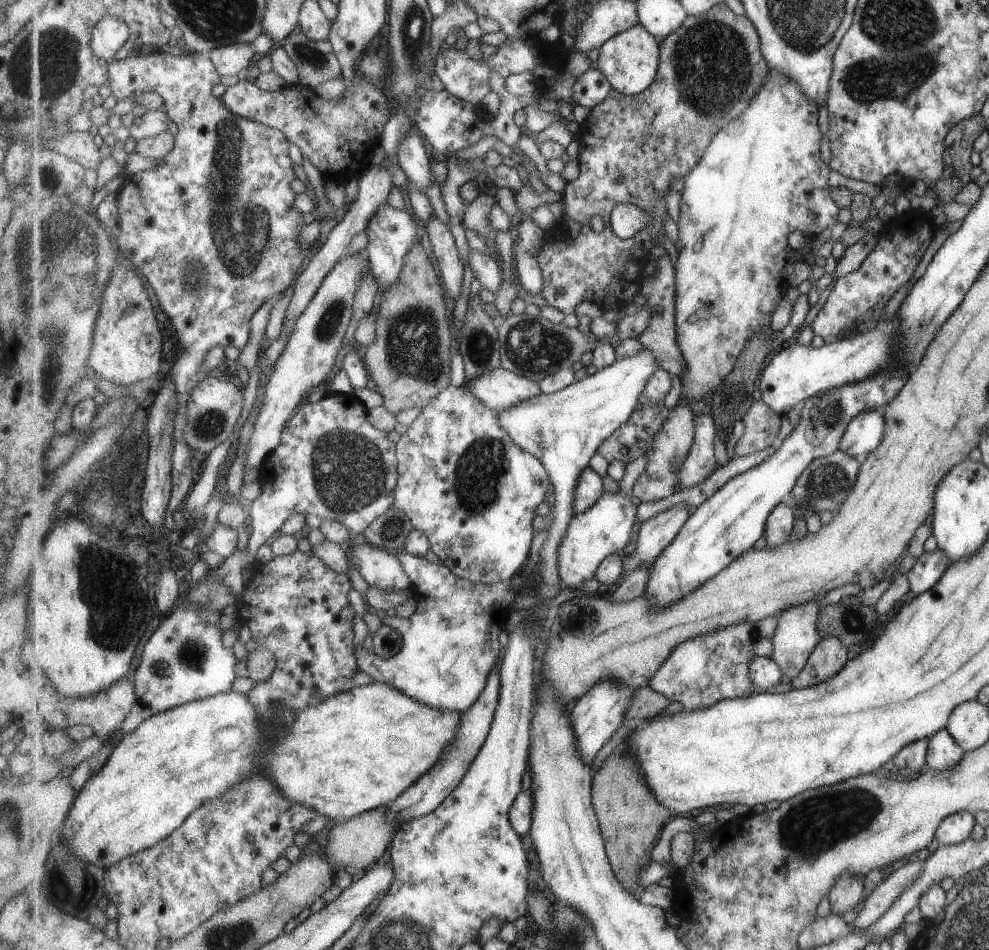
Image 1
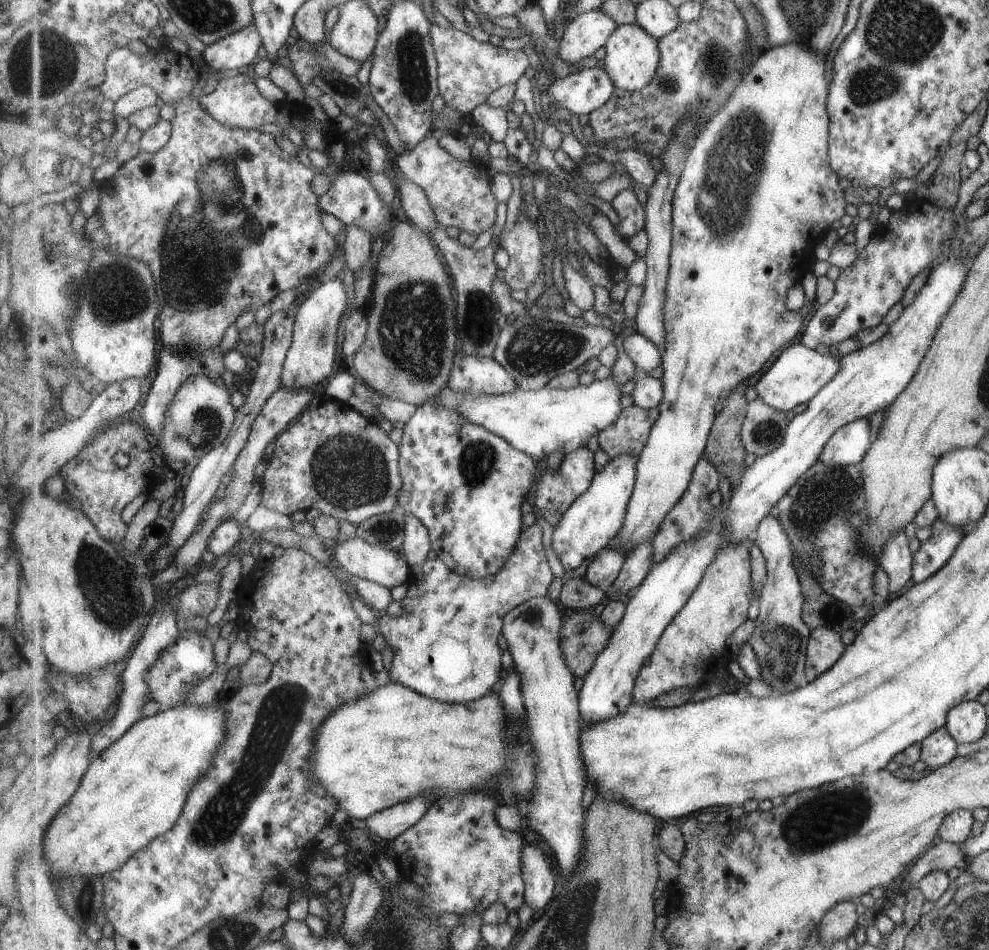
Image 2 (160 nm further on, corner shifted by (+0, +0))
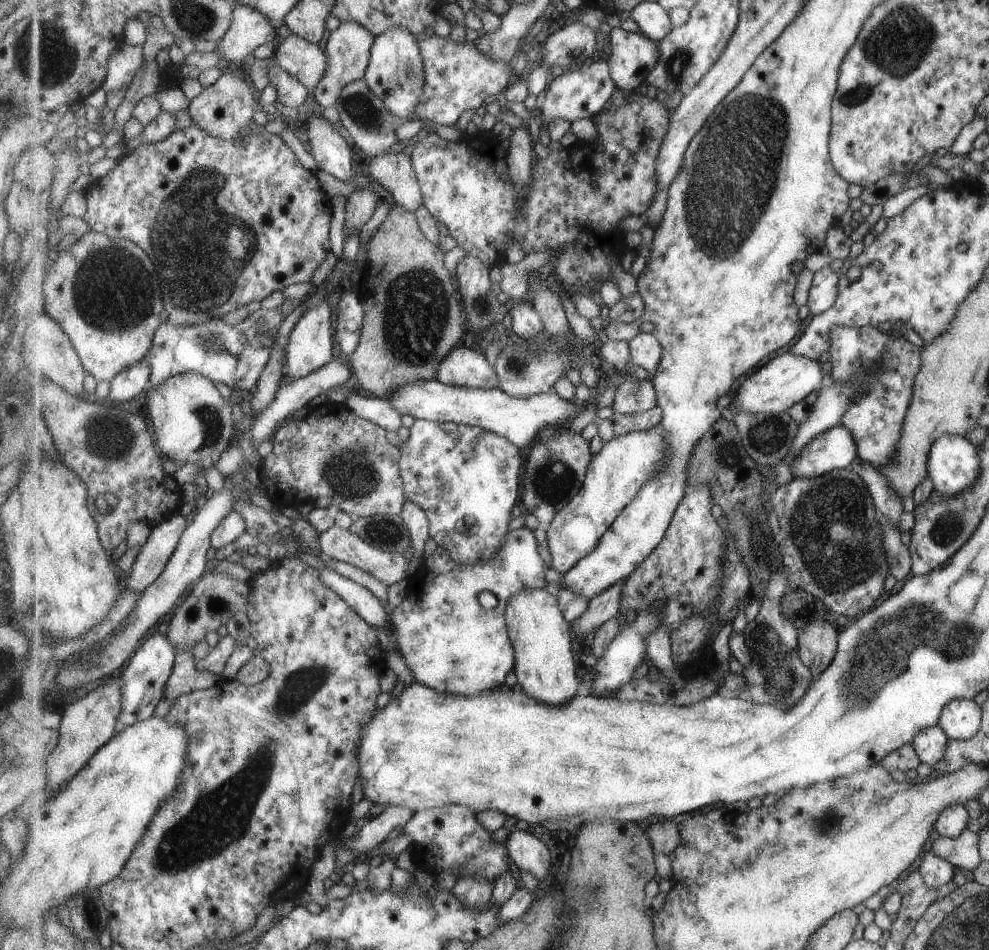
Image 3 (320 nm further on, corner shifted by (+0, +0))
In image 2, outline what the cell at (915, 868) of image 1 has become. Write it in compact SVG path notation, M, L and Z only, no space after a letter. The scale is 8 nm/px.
M938 840L931 848L927 849L919 858L912 864L909 874L903 880L900 886L900 892L903 893L913 885L917 886L920 878L923 878L928 872L934 870L949 871L953 866L967 869L970 863L969 859L964 859L961 843L950 843L944 840Z

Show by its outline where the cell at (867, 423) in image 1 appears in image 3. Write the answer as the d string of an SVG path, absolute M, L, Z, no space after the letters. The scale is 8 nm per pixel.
M837 424L829 431L814 436L809 446L803 450L798 459L794 460L794 476L797 479L814 479L833 472L835 469L845 469L857 458L857 446L849 429Z

